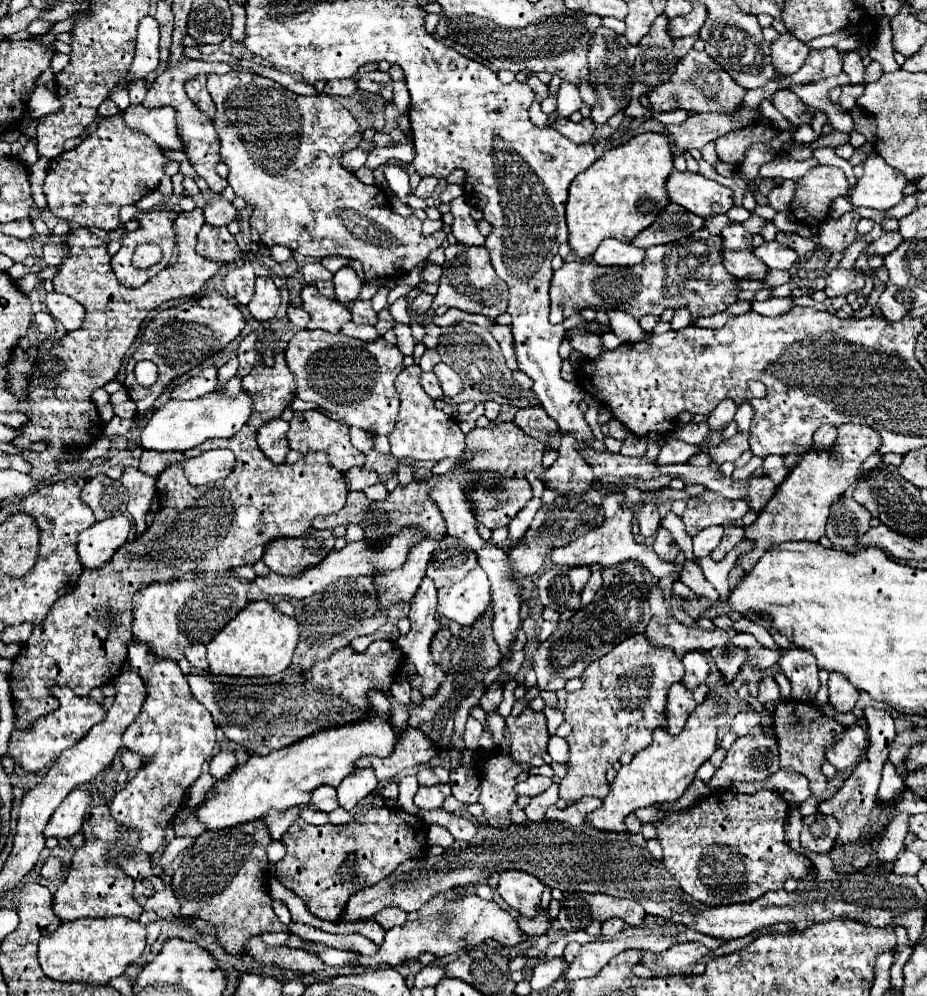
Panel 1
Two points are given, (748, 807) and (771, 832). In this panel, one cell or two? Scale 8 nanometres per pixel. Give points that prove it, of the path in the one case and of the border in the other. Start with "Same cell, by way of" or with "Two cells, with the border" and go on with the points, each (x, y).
Same cell, by way of (761, 817)

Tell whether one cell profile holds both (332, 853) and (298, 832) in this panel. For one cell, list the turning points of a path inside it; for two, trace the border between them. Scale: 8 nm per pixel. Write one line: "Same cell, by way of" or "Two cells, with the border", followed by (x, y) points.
Same cell, by way of (320, 856)

